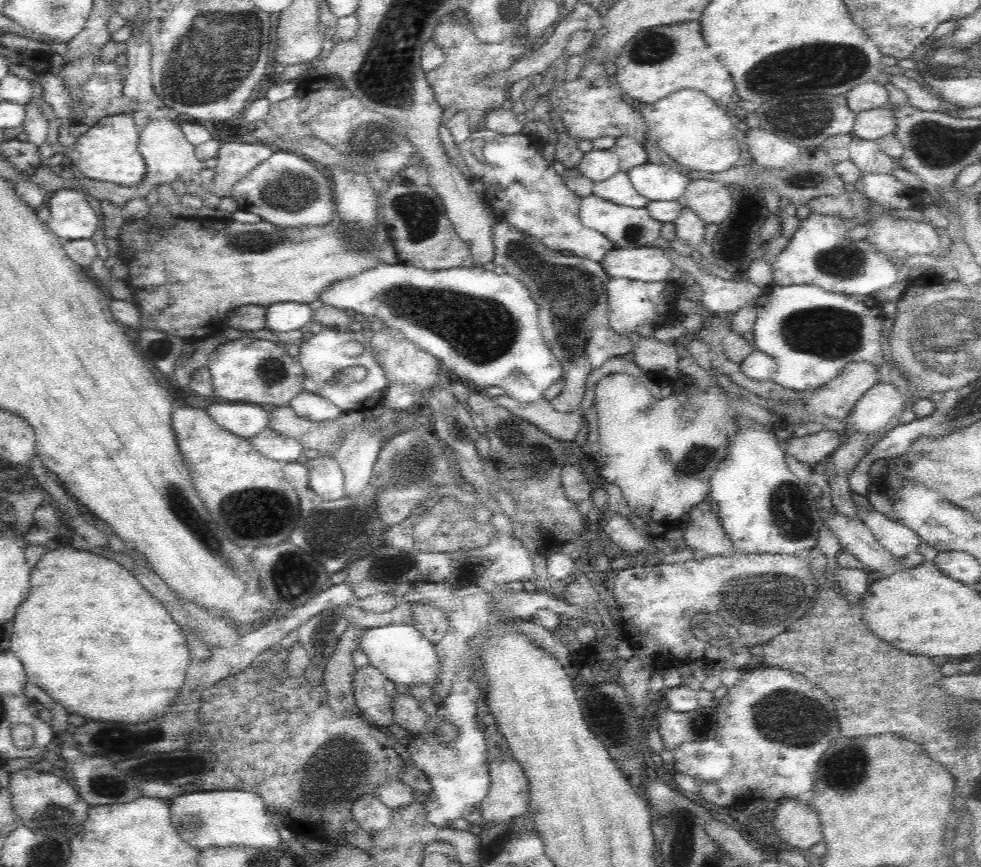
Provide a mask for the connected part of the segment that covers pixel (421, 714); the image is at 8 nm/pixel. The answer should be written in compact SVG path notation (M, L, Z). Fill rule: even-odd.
M396 694L392 700L392 713L394 722L400 724L410 732L410 736L420 734L427 726L429 716L420 708L420 702L416 702L410 694Z

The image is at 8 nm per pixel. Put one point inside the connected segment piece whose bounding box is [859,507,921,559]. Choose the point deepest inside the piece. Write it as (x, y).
(892, 535)

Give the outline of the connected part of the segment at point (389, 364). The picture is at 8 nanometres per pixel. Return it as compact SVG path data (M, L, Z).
M384 326L384 330L376 332L376 336L371 336L372 352L376 362L384 369L386 378L390 384L415 384L422 390L430 389L434 386L441 365L437 358L416 346L408 340L402 332L390 326Z

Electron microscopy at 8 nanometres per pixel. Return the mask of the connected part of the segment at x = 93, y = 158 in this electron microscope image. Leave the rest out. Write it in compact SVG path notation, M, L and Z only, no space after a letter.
M108 116L100 119L97 124L80 135L72 146L61 151L66 156L67 165L78 169L81 176L124 187L134 187L147 175L145 160L137 147L139 132L133 116Z

